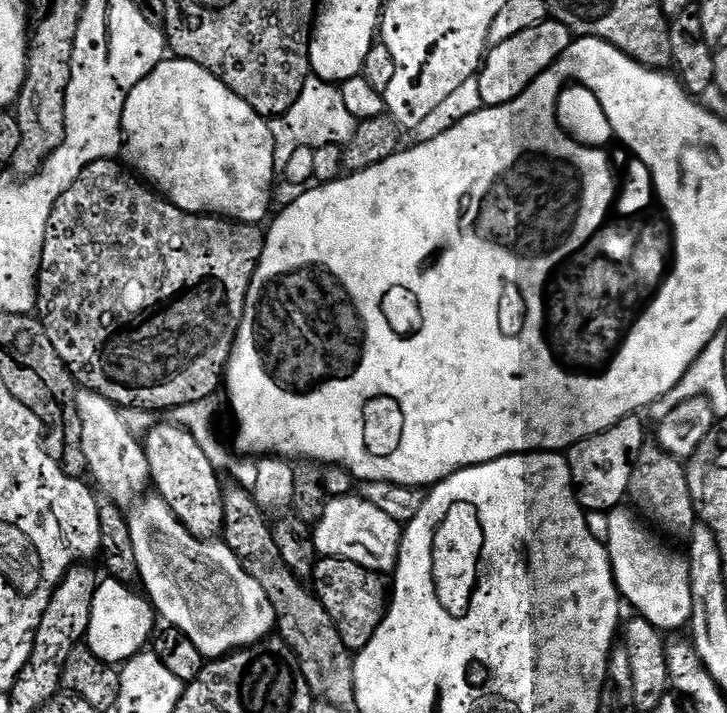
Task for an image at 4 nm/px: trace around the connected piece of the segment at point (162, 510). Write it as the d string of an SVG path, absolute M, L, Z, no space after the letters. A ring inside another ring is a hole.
M158 494L145 495L145 500L137 499L135 503L127 509L126 515L128 525L130 526L130 538L134 541L134 558L138 558L139 583L144 583L143 591L146 593L147 599L150 601L151 607L154 609L157 617L165 625L182 630L182 634L186 634L186 638L190 638L190 642L194 642L194 646L198 646L198 650L205 658L219 658L227 656L229 652L236 652L240 648L250 648L253 644L267 641L268 635L273 635L274 629L278 624L276 610L270 598L266 596L266 590L262 590L262 586L258 586L258 582L254 582L254 578L250 578L250 574L246 574L246 570L242 566L242 562L238 559L228 545L219 539L199 540L194 534L190 534L190 530L186 530L186 526L179 520L170 510L170 506Z

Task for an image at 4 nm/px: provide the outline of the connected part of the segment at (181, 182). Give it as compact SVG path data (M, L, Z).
M164 59L153 72L146 74L146 78L142 78L142 82L138 82L138 86L134 86L134 90L130 90L130 94L126 98L126 106L122 110L122 126L124 127L124 148L126 156L128 152L129 158L132 159L131 167L149 185L154 186L155 191L159 192L165 200L178 206L178 210L218 216L235 220L241 224L259 225L269 219L268 207L272 204L272 179L278 176L278 169L274 166L274 138L272 137L271 123L265 117L259 116L249 104L242 102L242 98L238 98L238 94L230 91L217 76L210 74L210 70L189 60Z

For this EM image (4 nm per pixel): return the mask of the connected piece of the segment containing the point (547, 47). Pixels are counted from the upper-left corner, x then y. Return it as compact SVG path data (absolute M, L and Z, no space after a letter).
M549 18L530 30L522 30L522 34L514 34L514 38L506 38L506 42L491 45L478 73L484 105L493 108L521 96L568 49L573 39L566 25Z

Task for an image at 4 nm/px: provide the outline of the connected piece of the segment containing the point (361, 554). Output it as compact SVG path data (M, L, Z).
M359 494L329 499L312 528L312 541L321 557L333 556L358 562L358 566L366 566L366 570L381 574L395 573L401 535L401 524L394 522L394 518L378 510L378 506L366 502Z

